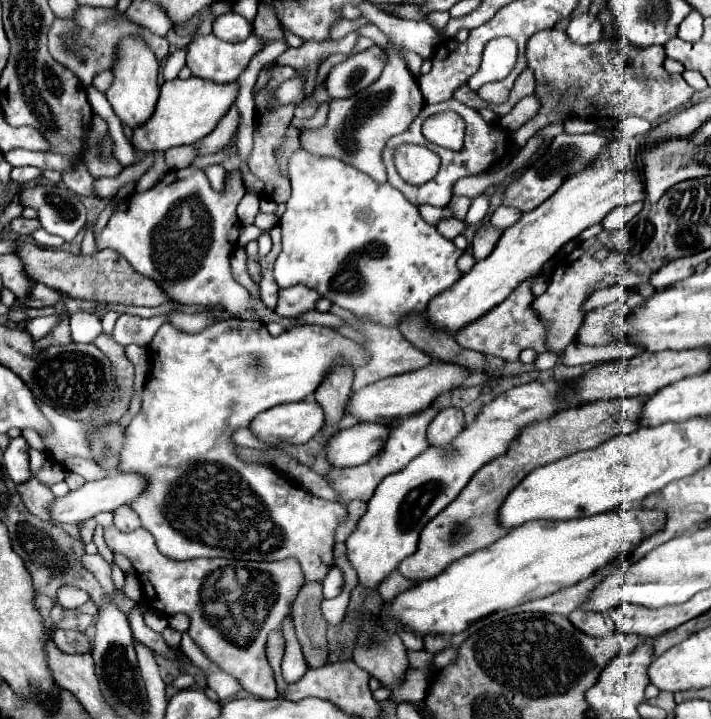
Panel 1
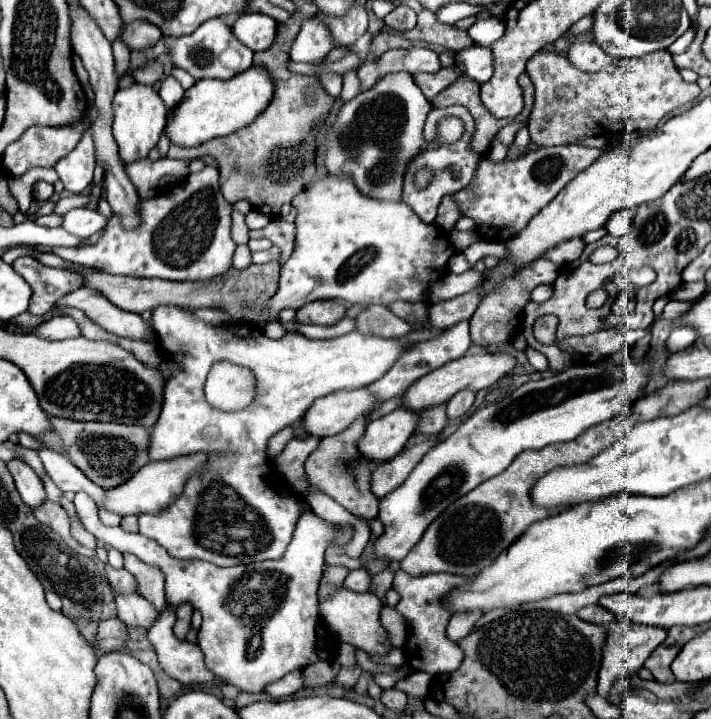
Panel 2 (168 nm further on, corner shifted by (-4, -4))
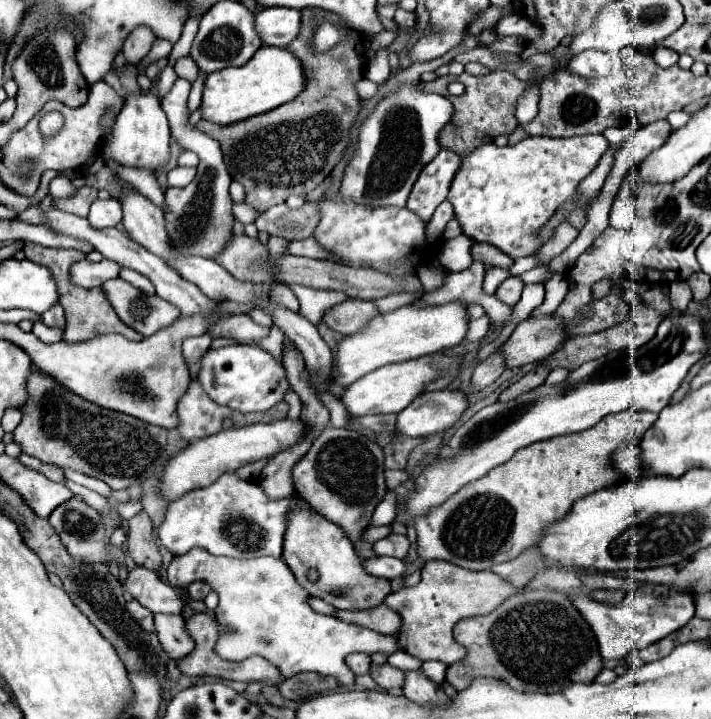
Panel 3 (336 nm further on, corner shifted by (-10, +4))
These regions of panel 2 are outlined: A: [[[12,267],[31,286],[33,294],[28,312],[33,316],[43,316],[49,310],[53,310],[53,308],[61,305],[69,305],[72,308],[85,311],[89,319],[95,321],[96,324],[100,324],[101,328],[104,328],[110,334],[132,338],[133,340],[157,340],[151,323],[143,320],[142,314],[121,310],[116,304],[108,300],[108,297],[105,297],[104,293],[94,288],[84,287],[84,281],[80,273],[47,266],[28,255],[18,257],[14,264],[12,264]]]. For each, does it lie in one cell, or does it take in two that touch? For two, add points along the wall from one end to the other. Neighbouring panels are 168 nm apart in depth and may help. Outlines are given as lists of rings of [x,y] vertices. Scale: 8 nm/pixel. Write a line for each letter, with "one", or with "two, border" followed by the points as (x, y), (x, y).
A: two, border (83, 287), (81, 286), (66, 294), (56, 306)

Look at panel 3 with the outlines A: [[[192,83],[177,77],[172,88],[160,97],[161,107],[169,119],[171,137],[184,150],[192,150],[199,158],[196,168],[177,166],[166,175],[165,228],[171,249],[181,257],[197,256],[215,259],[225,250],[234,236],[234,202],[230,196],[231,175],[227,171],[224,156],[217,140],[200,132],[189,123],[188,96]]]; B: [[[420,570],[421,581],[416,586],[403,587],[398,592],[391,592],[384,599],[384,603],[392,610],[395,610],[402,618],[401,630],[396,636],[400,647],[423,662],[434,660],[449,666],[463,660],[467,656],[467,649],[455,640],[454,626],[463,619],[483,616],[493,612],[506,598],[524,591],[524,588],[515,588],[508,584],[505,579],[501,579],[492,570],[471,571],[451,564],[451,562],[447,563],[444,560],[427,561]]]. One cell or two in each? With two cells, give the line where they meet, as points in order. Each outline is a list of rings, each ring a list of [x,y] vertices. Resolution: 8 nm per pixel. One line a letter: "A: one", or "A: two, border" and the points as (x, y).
A: two, border (196, 168), (193, 178), (184, 186), (168, 187)
B: one

